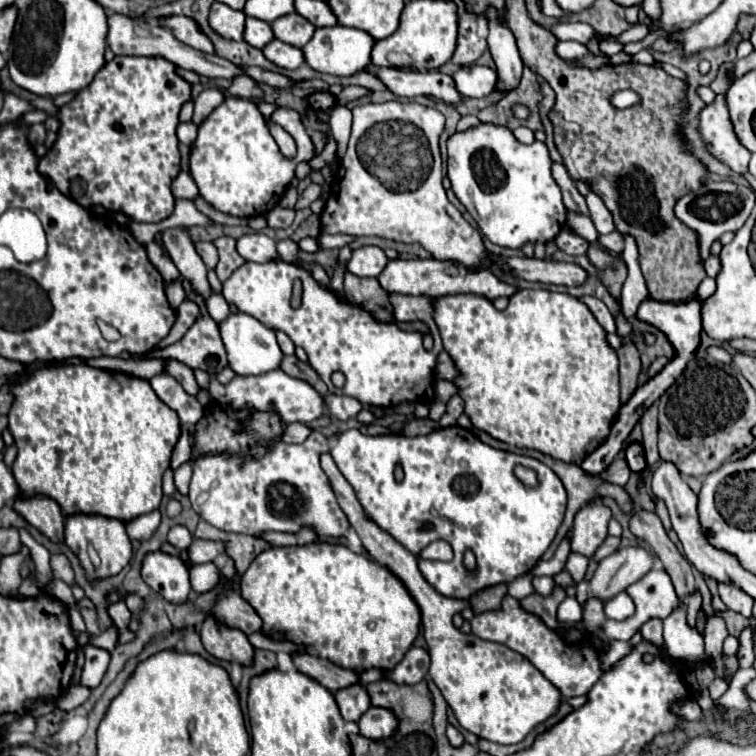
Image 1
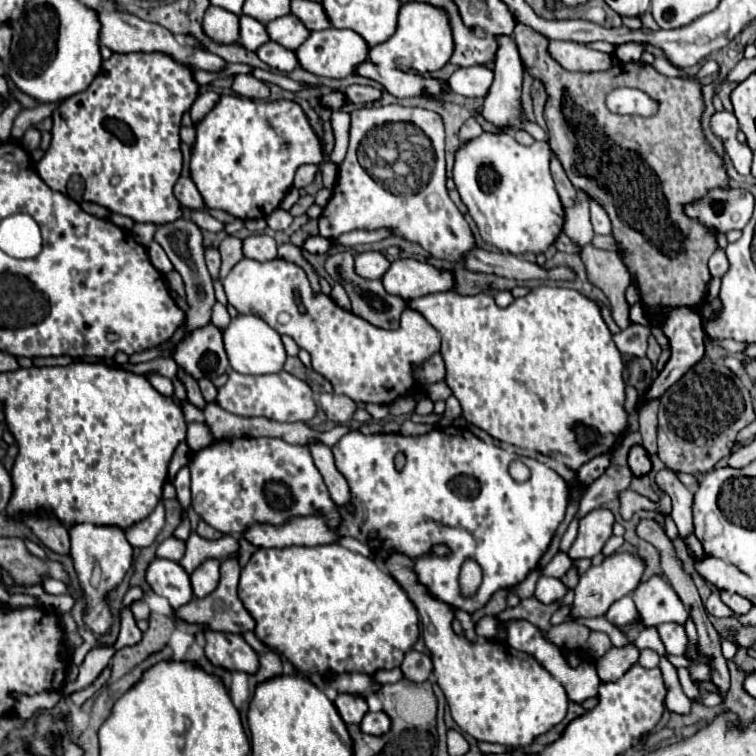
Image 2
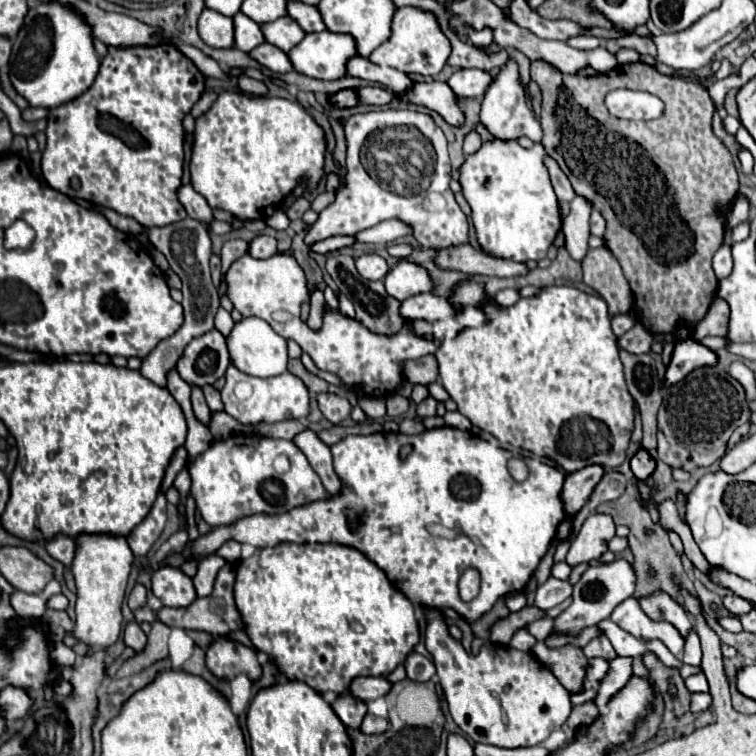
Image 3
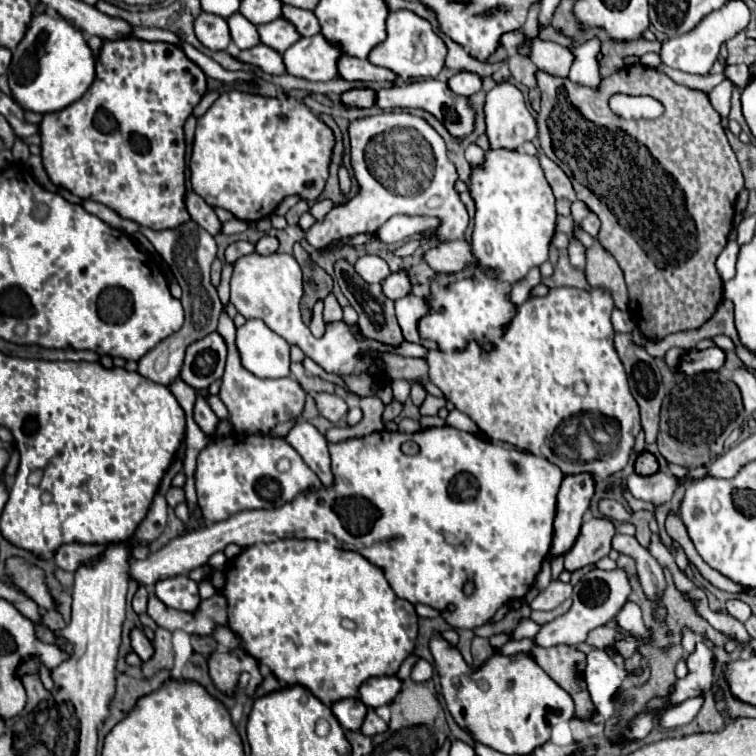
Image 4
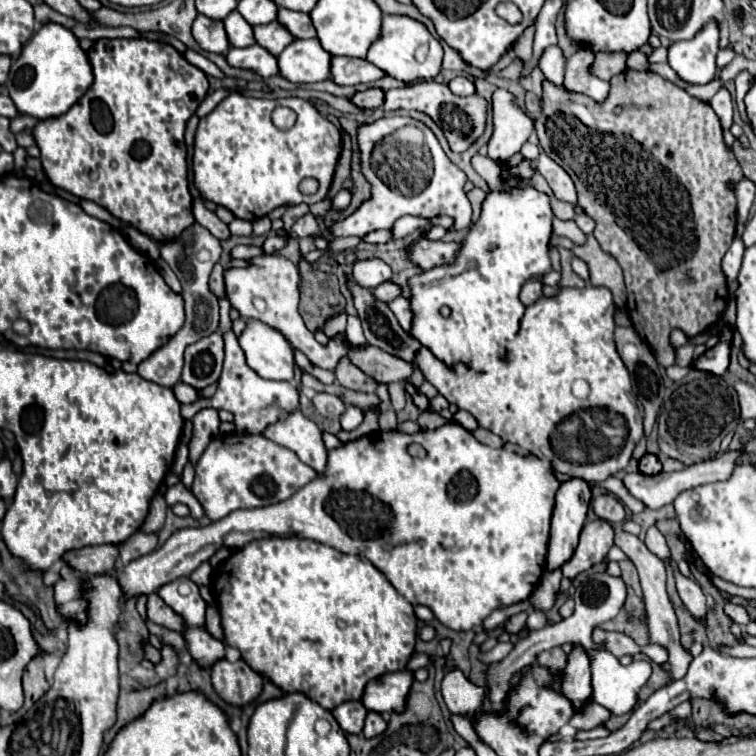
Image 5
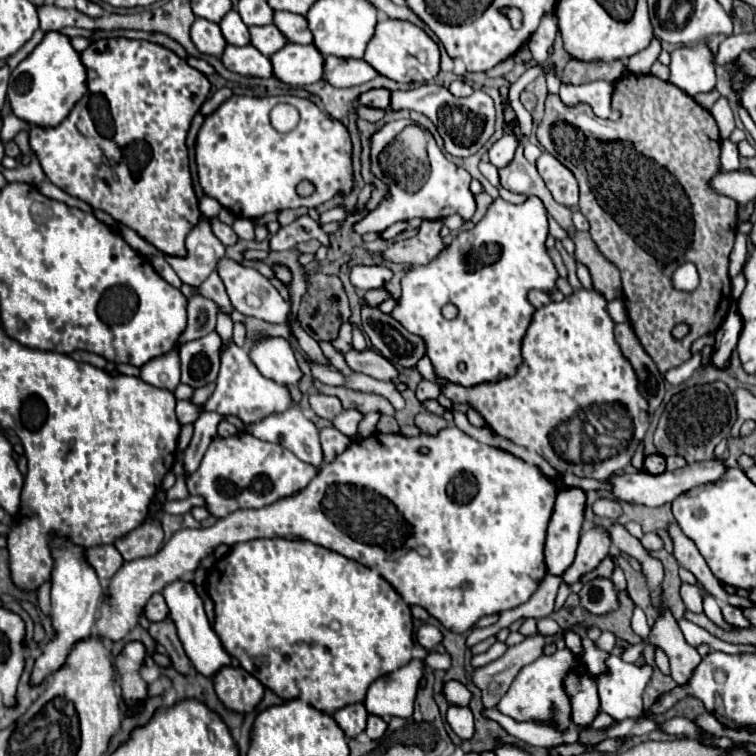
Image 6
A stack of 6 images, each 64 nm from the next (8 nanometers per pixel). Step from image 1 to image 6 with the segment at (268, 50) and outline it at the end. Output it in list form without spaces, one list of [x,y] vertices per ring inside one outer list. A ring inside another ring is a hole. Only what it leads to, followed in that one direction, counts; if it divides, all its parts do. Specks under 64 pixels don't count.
[[[250,44],[242,48],[226,46],[220,60],[230,72],[236,72],[240,76],[248,76],[248,78],[270,78],[272,76],[270,58],[266,58],[260,50],[256,50]]]

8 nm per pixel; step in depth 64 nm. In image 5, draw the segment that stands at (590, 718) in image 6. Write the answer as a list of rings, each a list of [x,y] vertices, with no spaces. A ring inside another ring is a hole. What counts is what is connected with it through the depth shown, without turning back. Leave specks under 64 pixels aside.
[[[574,644],[568,654],[568,664],[560,678],[560,692],[572,702],[574,712],[582,712],[584,706],[592,700],[590,658],[580,644]]]

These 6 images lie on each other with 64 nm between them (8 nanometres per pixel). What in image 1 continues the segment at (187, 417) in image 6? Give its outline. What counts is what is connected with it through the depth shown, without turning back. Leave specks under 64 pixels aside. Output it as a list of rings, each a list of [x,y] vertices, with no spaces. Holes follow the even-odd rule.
[[[212,292],[212,296],[208,298],[206,308],[208,308],[208,314],[212,316],[212,320],[218,322],[218,324],[220,324],[222,320],[226,320],[228,314],[230,314],[230,310],[228,310],[228,302],[224,300],[222,294],[216,294],[216,292]],[[272,370],[260,376],[234,376],[228,384],[220,384],[218,380],[210,382],[210,396],[214,402],[222,406],[230,406],[232,410],[252,410],[252,412],[274,412],[282,422],[302,422],[308,424],[322,416],[324,402],[322,396],[308,384],[298,378],[288,376],[282,370]]]

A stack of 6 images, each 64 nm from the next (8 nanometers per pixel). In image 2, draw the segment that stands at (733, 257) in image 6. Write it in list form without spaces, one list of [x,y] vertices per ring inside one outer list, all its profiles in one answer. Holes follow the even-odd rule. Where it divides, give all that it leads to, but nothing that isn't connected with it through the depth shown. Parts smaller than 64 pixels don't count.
[[[718,248],[712,258],[710,258],[710,272],[714,278],[722,278],[726,272],[728,272],[728,258],[726,258],[726,252],[722,248]]]

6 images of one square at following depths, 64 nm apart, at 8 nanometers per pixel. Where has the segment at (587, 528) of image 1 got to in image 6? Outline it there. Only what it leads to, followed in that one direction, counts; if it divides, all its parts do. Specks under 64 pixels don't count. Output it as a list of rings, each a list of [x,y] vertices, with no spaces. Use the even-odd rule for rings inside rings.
[[[592,528],[588,532],[584,532],[580,536],[580,544],[578,544],[578,552],[576,552],[576,560],[572,562],[572,566],[566,570],[566,574],[562,576],[562,580],[572,586],[574,582],[578,582],[586,572],[592,572],[606,556],[610,550],[610,538],[604,530],[600,528]]]

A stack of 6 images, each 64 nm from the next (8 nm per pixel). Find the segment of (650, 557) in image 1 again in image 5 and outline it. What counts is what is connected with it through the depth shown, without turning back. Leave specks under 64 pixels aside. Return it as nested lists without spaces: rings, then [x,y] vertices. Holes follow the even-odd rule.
[[[606,572],[602,574],[592,574],[588,580],[584,580],[574,596],[576,600],[576,610],[570,618],[564,618],[562,622],[554,624],[554,626],[544,626],[542,630],[536,630],[536,632],[530,632],[526,638],[522,638],[520,642],[514,644],[512,652],[500,660],[500,662],[494,662],[488,666],[486,670],[486,682],[488,682],[488,700],[492,704],[500,704],[504,698],[506,698],[506,690],[510,688],[510,680],[526,666],[534,664],[538,654],[542,654],[544,650],[550,650],[554,646],[562,646],[562,644],[582,644],[586,650],[592,650],[596,648],[596,644],[592,642],[592,630],[596,624],[602,624],[602,622],[608,622],[612,620],[620,608],[624,606],[624,600],[626,600],[626,584],[622,578],[614,578]]]

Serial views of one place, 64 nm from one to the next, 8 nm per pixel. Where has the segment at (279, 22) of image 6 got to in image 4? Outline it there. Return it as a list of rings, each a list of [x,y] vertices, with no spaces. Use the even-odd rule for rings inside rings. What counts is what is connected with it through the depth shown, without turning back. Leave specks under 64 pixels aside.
[[[282,6],[282,18],[286,18],[300,36],[314,36],[318,34],[318,20],[310,10],[298,10],[294,6]]]

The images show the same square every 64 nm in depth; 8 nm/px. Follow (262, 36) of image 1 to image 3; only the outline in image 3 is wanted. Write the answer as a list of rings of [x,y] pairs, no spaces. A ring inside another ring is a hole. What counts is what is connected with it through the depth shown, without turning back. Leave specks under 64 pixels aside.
[[[238,12],[232,20],[234,20],[234,46],[238,50],[250,52],[250,50],[254,50],[256,46],[260,46],[264,42],[262,30],[254,20],[244,16],[242,12]]]

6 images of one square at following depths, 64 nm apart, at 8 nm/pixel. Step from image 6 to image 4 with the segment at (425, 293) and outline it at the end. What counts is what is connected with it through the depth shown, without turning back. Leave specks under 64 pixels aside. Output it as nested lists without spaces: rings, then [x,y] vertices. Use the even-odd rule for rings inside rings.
[[[488,150],[484,168],[472,170],[472,180],[468,184],[472,198],[476,202],[474,232],[470,240],[470,252],[474,262],[460,272],[438,272],[430,282],[430,294],[426,296],[428,314],[418,320],[418,334],[424,340],[434,340],[440,352],[464,350],[470,342],[478,344],[482,350],[494,350],[496,342],[506,334],[508,324],[518,312],[518,306],[510,300],[510,290],[520,282],[532,268],[542,266],[548,260],[548,246],[556,228],[556,208],[554,194],[538,166],[536,156],[528,156],[518,150]],[[480,268],[490,268],[494,276],[480,276]]]

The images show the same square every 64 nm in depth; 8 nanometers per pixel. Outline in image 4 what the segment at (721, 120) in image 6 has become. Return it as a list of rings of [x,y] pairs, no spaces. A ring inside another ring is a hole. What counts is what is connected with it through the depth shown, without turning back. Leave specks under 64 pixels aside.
[[[724,80],[708,96],[710,102],[712,102],[712,106],[714,106],[714,110],[722,118],[728,118],[728,114],[730,114],[730,92],[732,92],[732,88],[734,88],[734,84],[730,80]]]

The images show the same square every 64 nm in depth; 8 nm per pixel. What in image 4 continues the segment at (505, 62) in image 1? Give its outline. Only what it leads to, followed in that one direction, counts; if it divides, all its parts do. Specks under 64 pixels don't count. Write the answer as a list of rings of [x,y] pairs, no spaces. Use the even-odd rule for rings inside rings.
[[[502,82],[488,92],[484,110],[486,110],[486,136],[490,140],[492,150],[496,150],[496,148],[520,150],[526,140],[532,140],[538,134],[534,118],[532,118],[528,106],[524,102],[522,92],[508,82]]]

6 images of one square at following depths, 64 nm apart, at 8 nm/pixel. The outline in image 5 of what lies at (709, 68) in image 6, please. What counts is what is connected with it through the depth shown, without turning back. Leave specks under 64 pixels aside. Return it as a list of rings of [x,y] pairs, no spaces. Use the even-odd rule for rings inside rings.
[[[708,22],[700,34],[692,40],[674,42],[668,50],[668,62],[680,80],[690,86],[708,84],[714,80],[716,72],[716,52],[718,52],[718,26]]]

